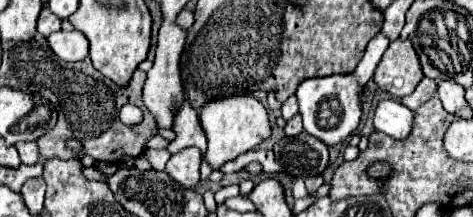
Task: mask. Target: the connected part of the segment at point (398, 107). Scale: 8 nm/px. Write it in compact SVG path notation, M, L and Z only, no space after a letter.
M382 100L374 112L374 128L392 138L404 138L412 128L412 116L414 112L400 100Z

